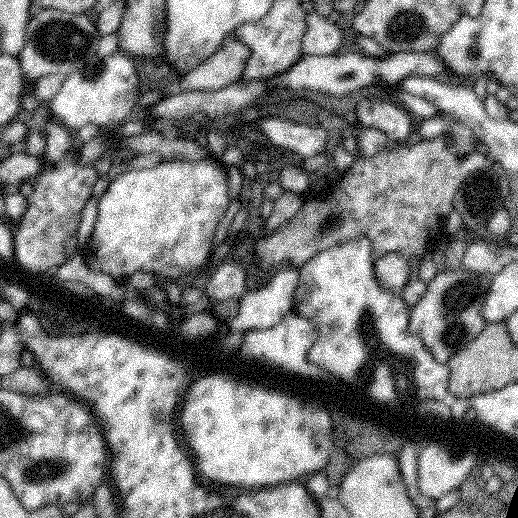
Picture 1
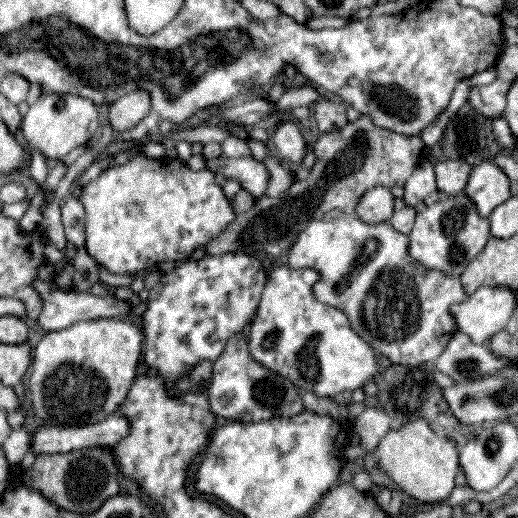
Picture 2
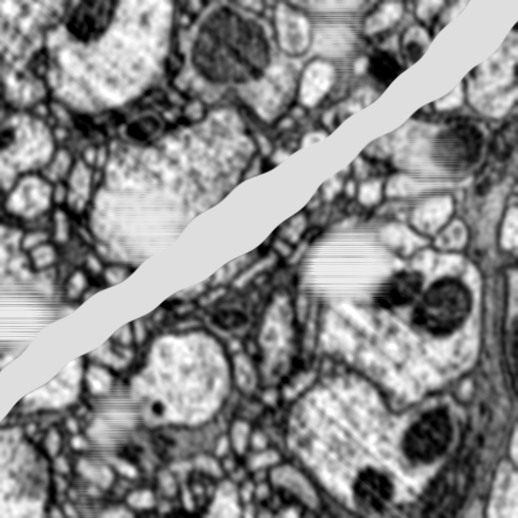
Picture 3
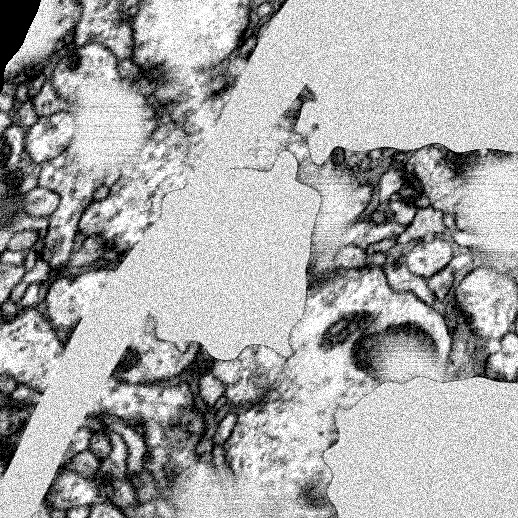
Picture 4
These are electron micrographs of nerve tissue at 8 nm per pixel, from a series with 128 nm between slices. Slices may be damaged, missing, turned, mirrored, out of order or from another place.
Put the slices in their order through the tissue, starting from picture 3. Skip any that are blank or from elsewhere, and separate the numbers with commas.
3, 4, 1, 2

